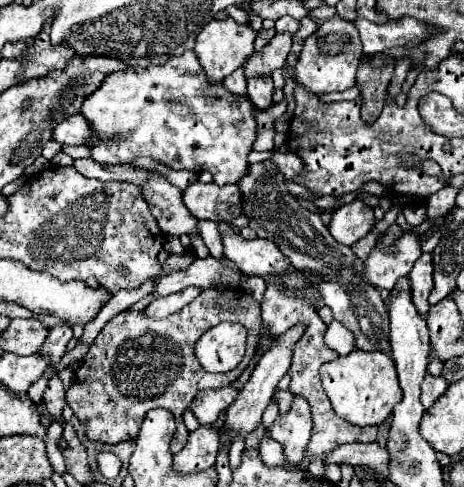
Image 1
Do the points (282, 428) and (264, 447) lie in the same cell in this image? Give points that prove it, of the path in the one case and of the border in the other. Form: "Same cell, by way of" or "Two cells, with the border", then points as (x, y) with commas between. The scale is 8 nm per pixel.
Two cells, with the border (268, 432), (271, 438), (274, 438), (277, 442), (283, 444), (285, 454), (287, 455), (287, 460), (292, 465)

